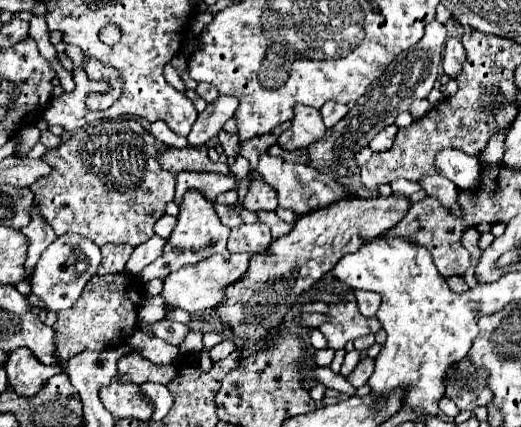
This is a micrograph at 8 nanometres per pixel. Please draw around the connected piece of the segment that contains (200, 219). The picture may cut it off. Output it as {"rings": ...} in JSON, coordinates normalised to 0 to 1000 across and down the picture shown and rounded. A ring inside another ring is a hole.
{"rings":[[[359,447],[347,475],[347,494],[340,504],[340,532],[328,546],[328,555],[321,560],[317,578],[313,578],[313,597],[301,602],[294,616],[286,616],[271,639],[267,653],[274,663],[290,658],[290,653],[317,653],[324,639],[340,635],[351,621],[370,621],[393,602],[405,597],[428,597],[440,602],[440,588],[432,578],[436,555],[440,555],[440,532],[424,527],[420,508],[409,494],[409,475],[401,466],[393,466],[386,452],[378,447]]]}

